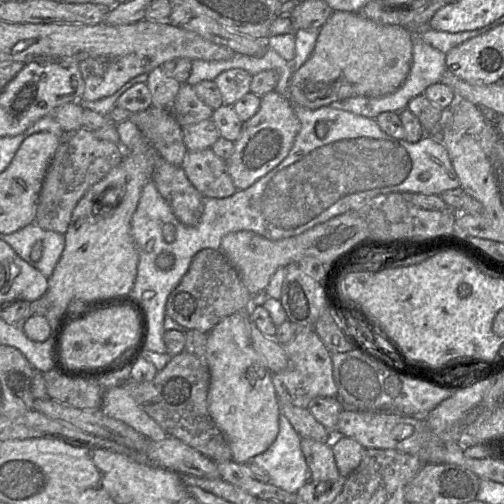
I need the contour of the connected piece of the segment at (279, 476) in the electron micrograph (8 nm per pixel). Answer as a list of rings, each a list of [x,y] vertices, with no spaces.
[[[279,413],[279,431],[275,441],[250,462],[266,471],[273,485],[290,493],[297,493],[311,479],[301,449],[301,436],[283,413]]]

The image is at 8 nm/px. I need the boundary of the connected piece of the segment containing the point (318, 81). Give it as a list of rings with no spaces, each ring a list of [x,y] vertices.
[[[334,11],[319,29],[315,49],[290,81],[294,101],[315,110],[351,97],[380,97],[395,92],[412,64],[413,33],[398,25],[371,21],[359,13]]]

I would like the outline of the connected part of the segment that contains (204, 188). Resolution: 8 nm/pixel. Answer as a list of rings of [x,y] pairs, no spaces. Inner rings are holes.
[[[212,148],[189,151],[182,167],[204,197],[226,198],[238,191],[228,172],[226,160],[215,154]]]

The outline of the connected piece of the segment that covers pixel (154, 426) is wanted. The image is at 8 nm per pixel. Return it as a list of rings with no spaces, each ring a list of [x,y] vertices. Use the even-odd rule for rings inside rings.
[[[123,384],[104,392],[100,408],[108,416],[128,424],[152,441],[171,436],[137,404]]]

